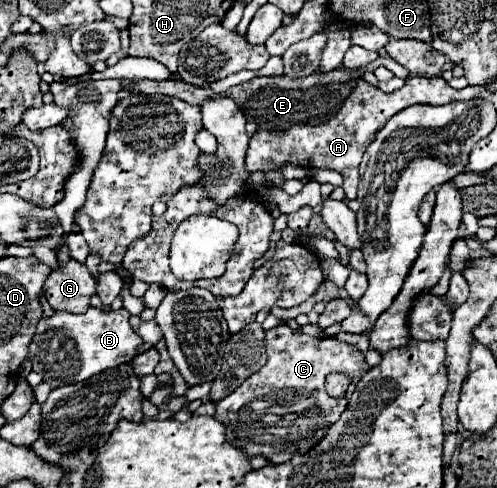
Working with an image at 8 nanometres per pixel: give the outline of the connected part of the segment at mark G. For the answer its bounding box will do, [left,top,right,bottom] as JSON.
[44,260,96,312]

